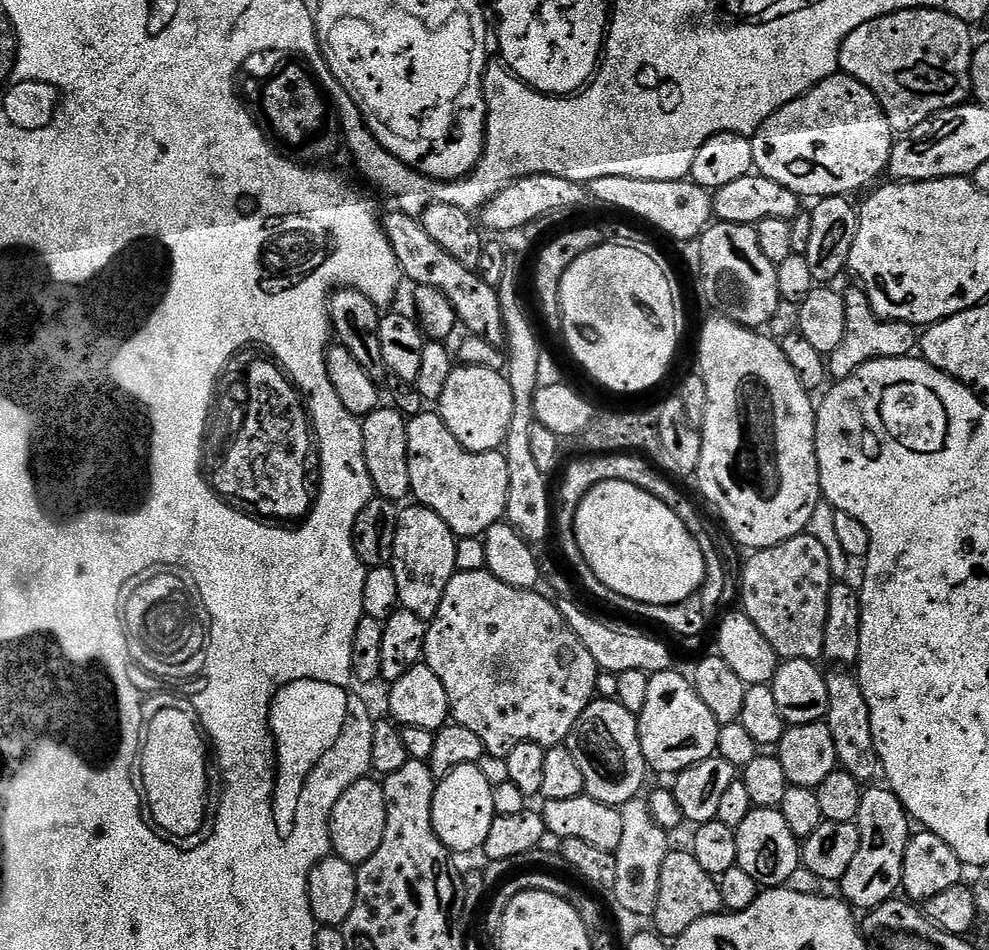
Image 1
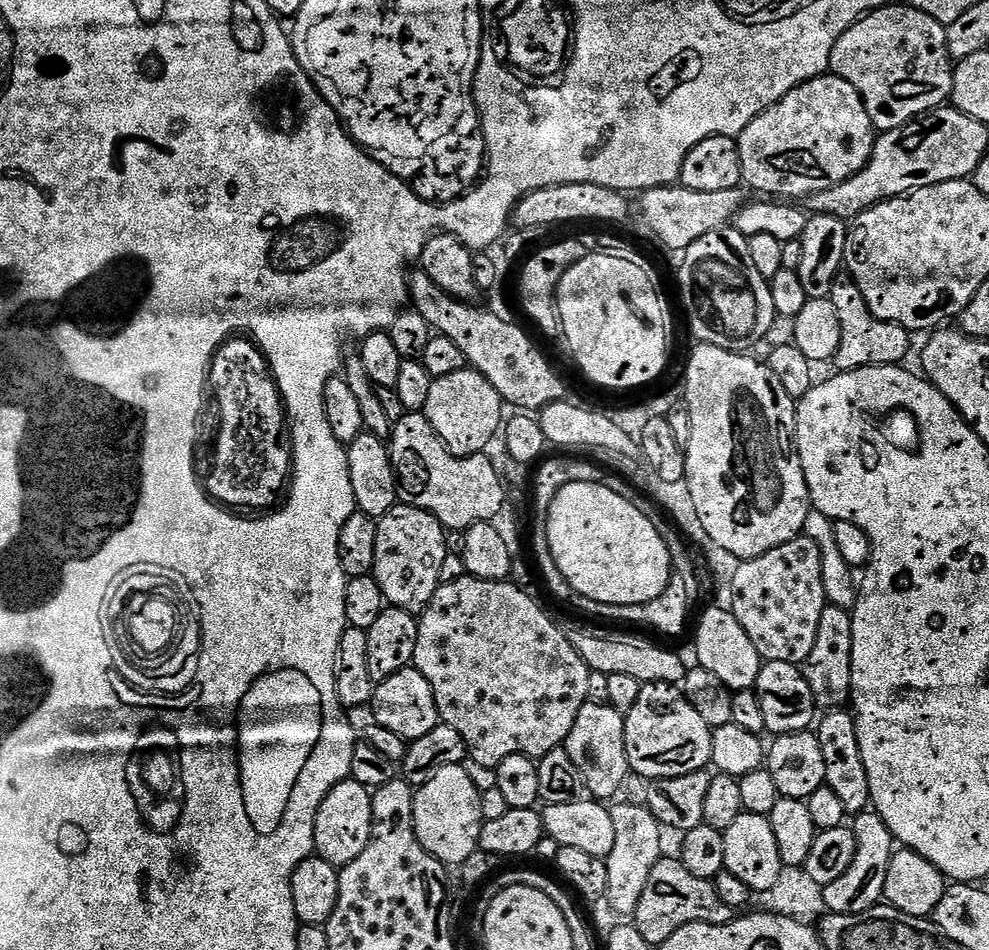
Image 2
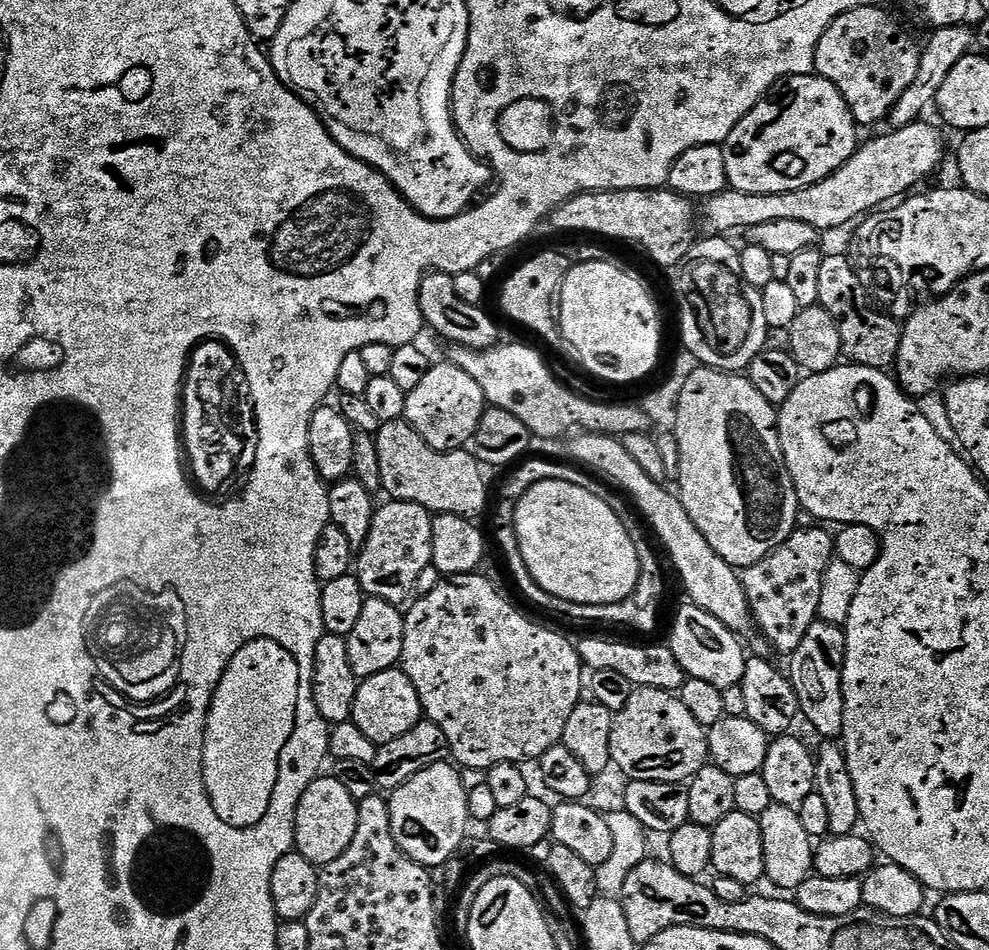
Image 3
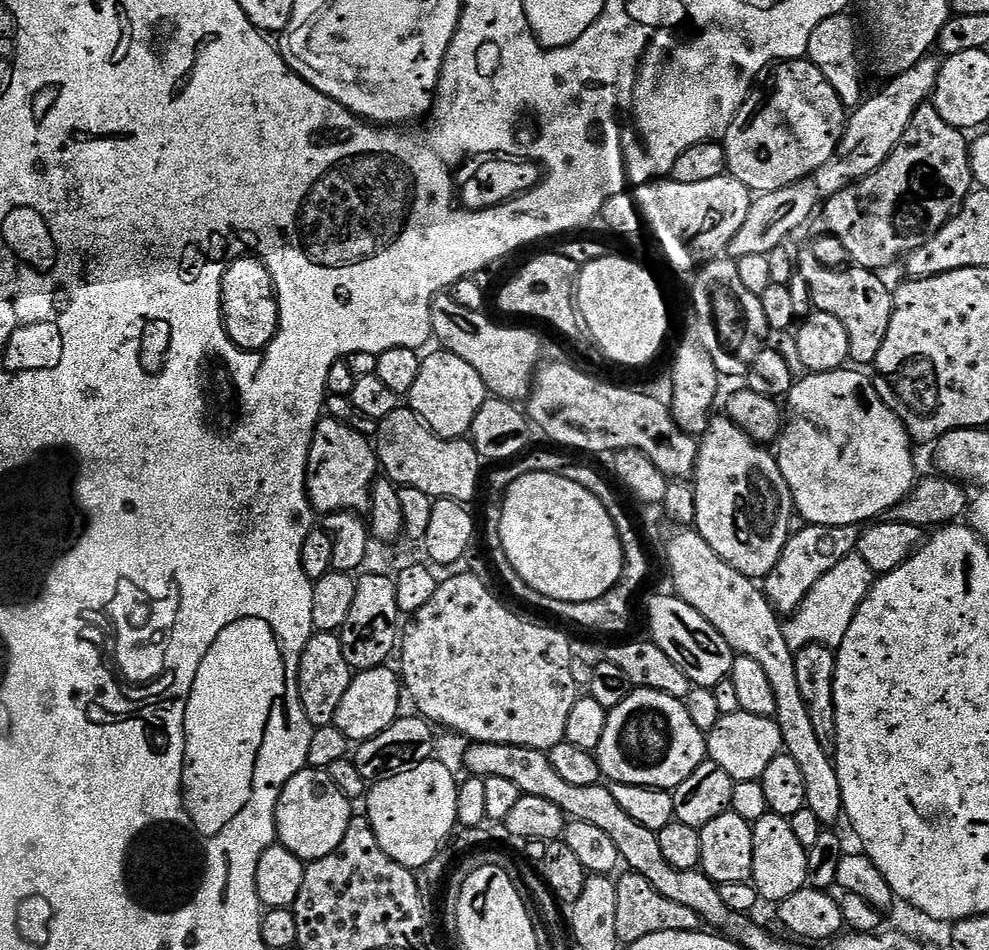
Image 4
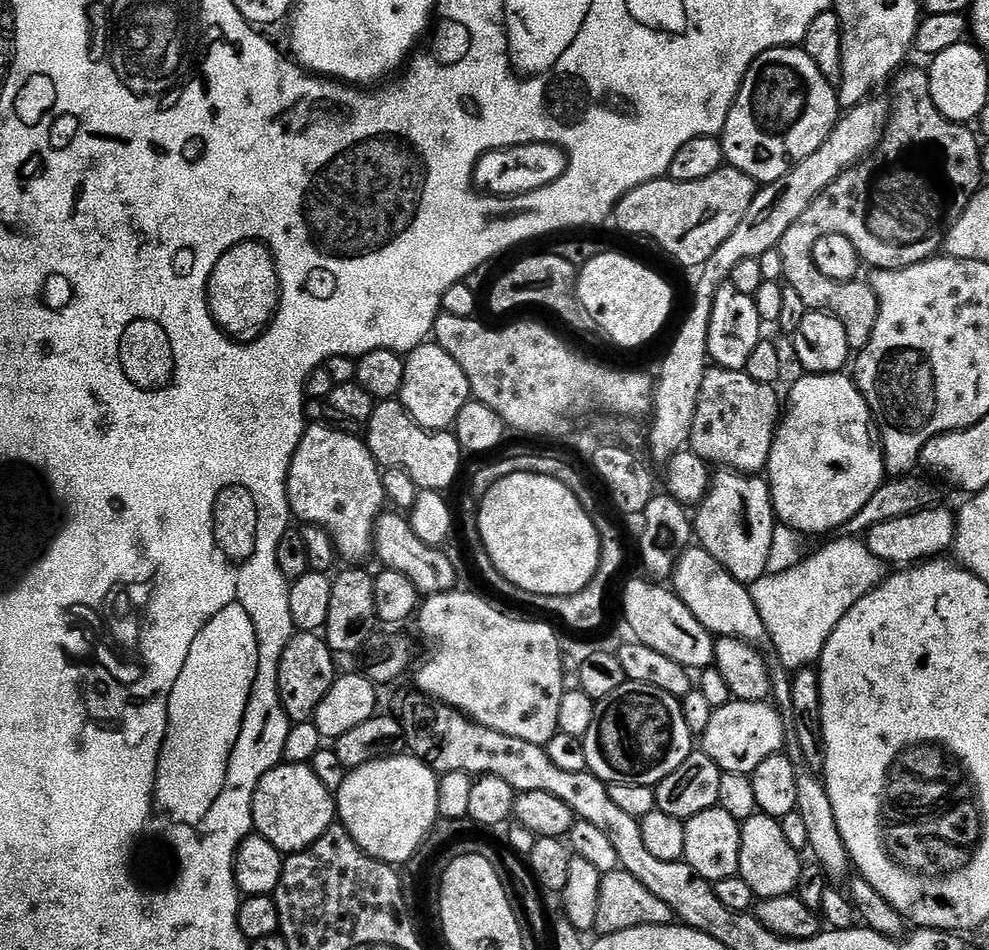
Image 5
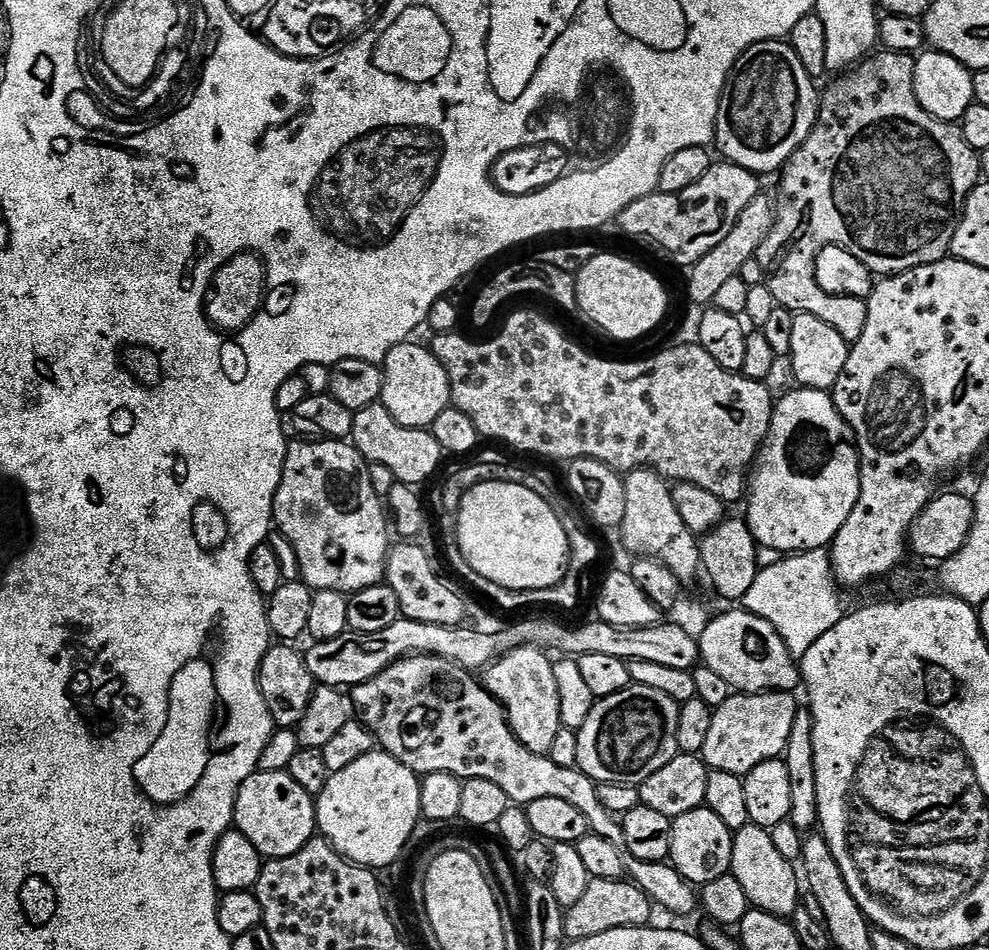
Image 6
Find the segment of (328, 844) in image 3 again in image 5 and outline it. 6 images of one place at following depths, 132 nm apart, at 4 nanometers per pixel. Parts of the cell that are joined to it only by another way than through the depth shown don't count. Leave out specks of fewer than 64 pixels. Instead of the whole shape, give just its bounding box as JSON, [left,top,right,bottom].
[252,763,337,854]

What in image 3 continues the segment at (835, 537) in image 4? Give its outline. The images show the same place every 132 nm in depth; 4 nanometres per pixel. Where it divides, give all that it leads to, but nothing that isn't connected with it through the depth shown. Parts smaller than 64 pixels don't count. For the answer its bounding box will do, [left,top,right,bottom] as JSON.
[742,527,836,654]

